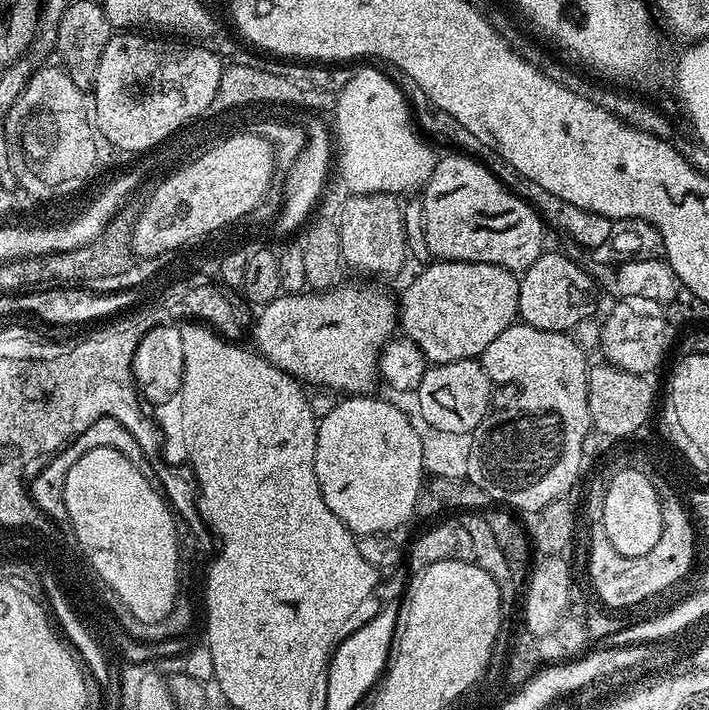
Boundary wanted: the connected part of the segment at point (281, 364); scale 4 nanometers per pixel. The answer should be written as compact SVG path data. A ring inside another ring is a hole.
M341 283L335 288L330 288L326 292L318 292L315 290L305 290L295 294L281 294L275 300L263 305L259 309L260 317L256 320L256 344L255 351L259 352L264 359L269 360L271 364L278 370L282 370L286 374L290 374L295 380L303 382L305 385L318 384L324 390L331 390L336 394L347 394L350 396L363 396L371 393L375 384L378 384L380 375L380 350L383 348L387 340L393 339L394 333L398 328L398 304L388 292L383 292L380 288L375 288L372 284L346 284Z

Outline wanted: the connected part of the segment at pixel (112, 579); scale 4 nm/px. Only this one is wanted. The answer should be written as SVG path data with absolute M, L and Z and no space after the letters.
M96 449L90 450L86 454L82 454L82 458L78 458L78 462L74 462L74 466L70 466L70 470L64 479L64 514L73 528L73 536L79 542L82 550L85 552L86 558L90 560L94 568L98 570L98 574L102 578L106 578L106 586L111 586L114 594L122 597L122 602L127 602L126 610L136 612L136 617L144 620L156 620L159 616L164 616L164 612L168 612L168 603L170 602L170 589L176 585L176 525L171 511L164 512L164 504L166 508L166 500L163 495L156 496L157 489L155 487L148 488L148 484L144 480L140 480L141 473L134 470L129 457L121 456L116 450L110 452L97 452Z

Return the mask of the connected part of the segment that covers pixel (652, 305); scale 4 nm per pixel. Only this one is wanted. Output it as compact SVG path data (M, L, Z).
M620 296L617 301L600 325L601 338L598 348L600 352L604 351L603 359L616 368L630 370L634 374L655 373L660 359L668 352L669 317L666 315L666 309L658 302L650 302L650 298Z

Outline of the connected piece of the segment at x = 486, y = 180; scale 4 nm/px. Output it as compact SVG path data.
M443 156L436 169L423 185L425 219L428 222L428 251L440 260L497 264L506 270L522 274L546 250L544 244L545 221L527 200L517 196L507 184L497 178L491 167L479 164L468 156Z

